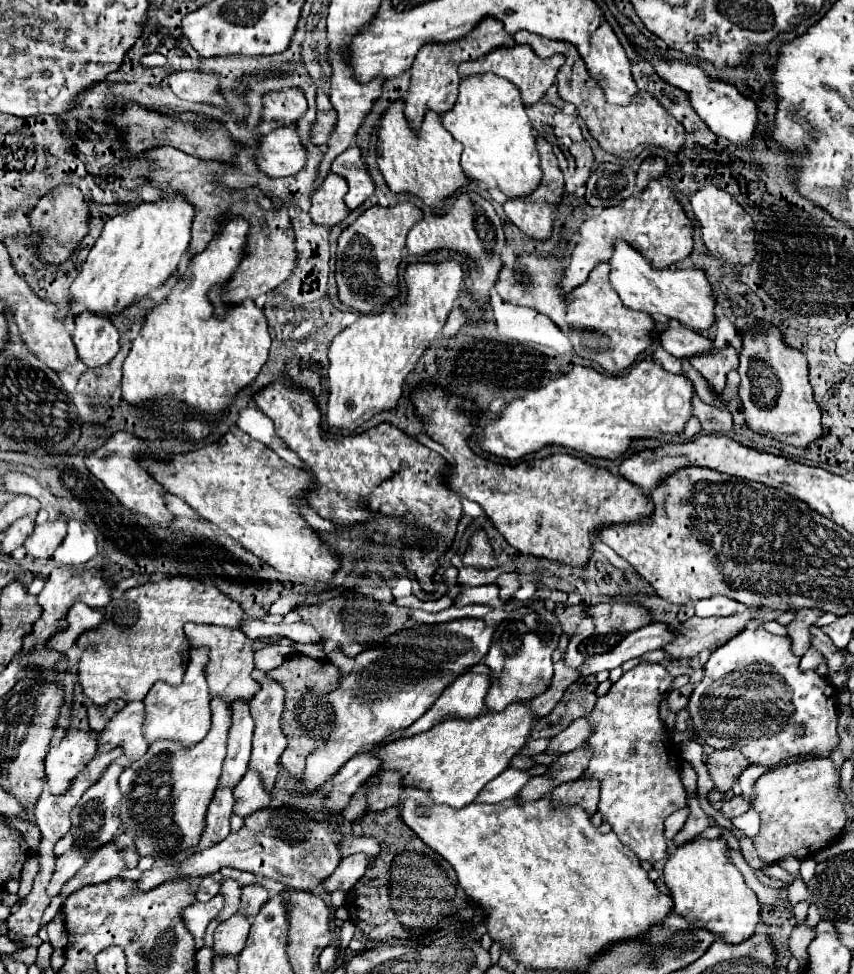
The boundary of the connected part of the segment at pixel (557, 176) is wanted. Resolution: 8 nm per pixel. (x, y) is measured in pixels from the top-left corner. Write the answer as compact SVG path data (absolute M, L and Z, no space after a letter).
M537 137L537 149L541 155L541 169L543 169L543 181L539 185L539 189L525 199L509 199L503 209L507 213L507 217L531 239L535 241L547 241L551 237L553 231L553 223L557 217L557 205L563 199L563 173L559 169L557 157L553 155L553 147L549 141L545 141L543 137Z

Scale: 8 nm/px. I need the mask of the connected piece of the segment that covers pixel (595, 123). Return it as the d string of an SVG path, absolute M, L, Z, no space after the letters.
M517 31L513 37L515 37L515 43L529 45L533 49L533 53L541 59L557 55L557 53L565 55L565 65L561 67L561 71L557 75L559 97L577 107L577 113L585 121L589 133L593 135L593 139L597 139L597 143L607 153L611 153L619 159L633 159L637 155L641 155L651 145L663 147L671 153L679 153L685 147L685 129L683 129L683 125L679 125L675 121L675 117L669 115L653 95L641 91L641 93L637 93L637 97L627 107L609 105L605 101L605 95L601 93L597 81L593 81L593 77L589 77L585 73L585 63L581 61L581 57L573 49L573 45L565 45L561 41L549 41L549 39L537 37L535 33L529 33L529 31Z

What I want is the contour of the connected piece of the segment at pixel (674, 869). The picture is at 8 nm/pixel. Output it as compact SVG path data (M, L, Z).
M719 837L719 839L697 839L697 841L689 841L681 847L677 847L671 857L667 859L667 865L665 865L665 885L673 897L673 911L681 917L685 917L689 923L701 927L701 929L707 929L715 935L719 935L725 943L731 943L731 945L737 945L737 943L743 943L747 941L749 937L755 935L755 927L757 923L761 921L761 905L757 901L757 895L753 893L753 889L745 883L741 871L731 865L729 857L725 855L725 839Z

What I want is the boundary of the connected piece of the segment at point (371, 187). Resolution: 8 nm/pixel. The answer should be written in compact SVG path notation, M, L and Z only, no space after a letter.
M355 145L349 147L345 153L341 153L341 157L333 161L331 171L337 175L343 175L349 185L349 191L345 195L345 205L351 211L357 209L375 191L375 183L361 159L361 151Z

